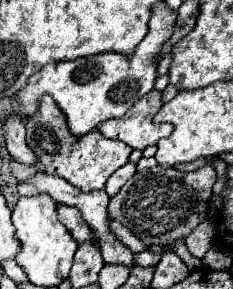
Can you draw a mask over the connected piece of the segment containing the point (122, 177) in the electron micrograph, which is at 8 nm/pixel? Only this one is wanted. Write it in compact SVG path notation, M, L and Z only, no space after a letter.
M132 162L124 164L122 168L118 168L118 170L108 178L108 182L106 182L106 186L104 186L104 192L110 194L110 196L114 196L114 194L120 190L120 186L126 184L126 182L134 176L134 172L136 172L136 164L132 164Z

